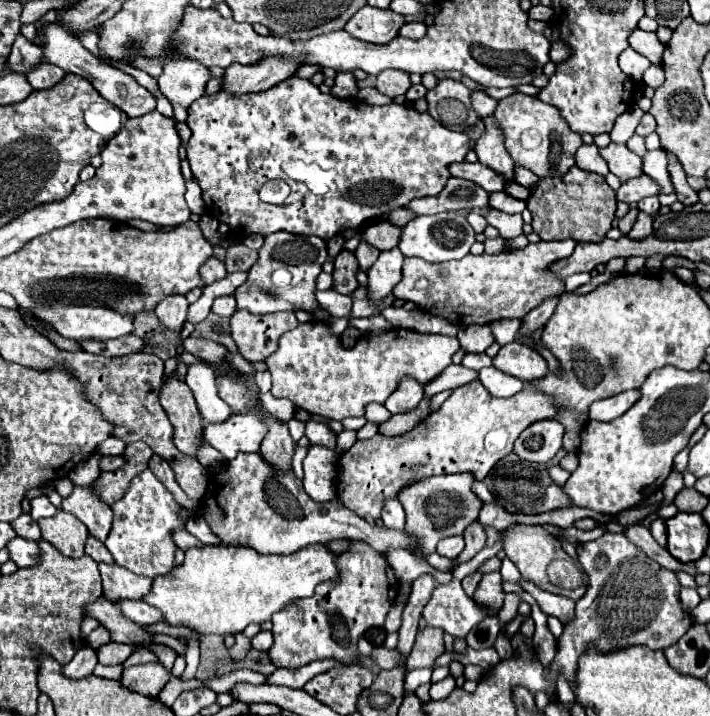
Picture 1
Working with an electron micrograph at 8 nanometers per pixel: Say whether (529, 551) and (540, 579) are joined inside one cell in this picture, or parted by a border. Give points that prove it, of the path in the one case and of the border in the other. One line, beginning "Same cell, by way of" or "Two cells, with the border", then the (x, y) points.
Same cell, by way of (535, 565)

